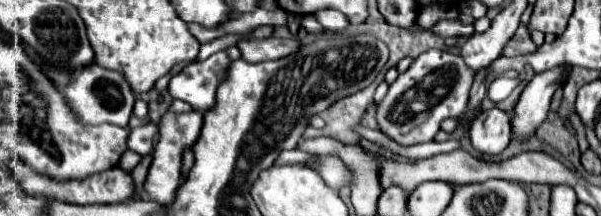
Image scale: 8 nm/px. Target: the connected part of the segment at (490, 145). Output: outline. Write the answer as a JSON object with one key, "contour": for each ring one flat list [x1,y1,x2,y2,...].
{"contour":[[498,107,482,111,470,125,470,139,474,149,484,155,502,153,512,141,510,115]]}

